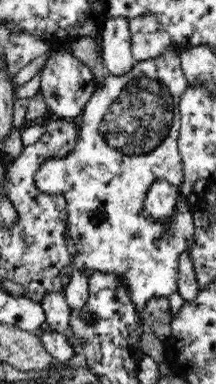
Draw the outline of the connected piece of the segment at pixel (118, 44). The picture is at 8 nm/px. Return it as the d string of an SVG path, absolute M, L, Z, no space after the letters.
M107 18L101 32L101 55L104 68L109 70L109 74L121 76L136 65L130 42L129 19Z

